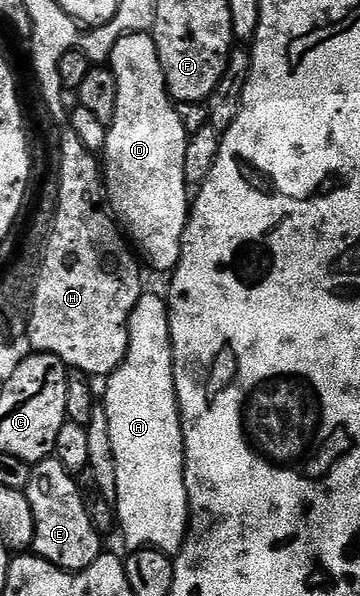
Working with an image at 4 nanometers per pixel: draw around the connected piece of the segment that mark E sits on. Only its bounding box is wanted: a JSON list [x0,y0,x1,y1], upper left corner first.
[25,458,101,572]

